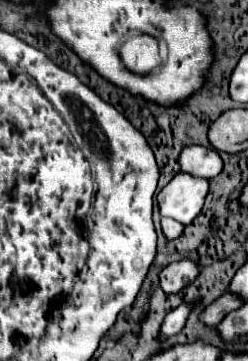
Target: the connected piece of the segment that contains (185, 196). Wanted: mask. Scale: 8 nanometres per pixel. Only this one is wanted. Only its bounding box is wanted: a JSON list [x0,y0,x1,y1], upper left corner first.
[158,173,208,225]

